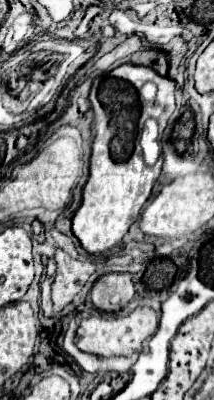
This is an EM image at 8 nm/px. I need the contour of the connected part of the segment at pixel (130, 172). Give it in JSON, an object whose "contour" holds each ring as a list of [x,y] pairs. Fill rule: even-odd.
{"contour":[[[119,65],[99,77],[99,85],[91,89],[89,99],[95,113],[95,139],[89,181],[83,187],[81,205],[73,217],[73,235],[79,239],[87,253],[103,253],[115,247],[129,231],[161,173],[162,157],[159,157],[154,165],[143,161],[139,135],[143,131],[143,123],[149,117],[155,117],[159,121],[159,127],[167,125],[167,119],[175,111],[175,81],[157,75],[149,67]],[[147,81],[153,81],[157,85],[157,97],[153,101],[139,99],[139,89]],[[115,113],[119,115],[117,119]]]}

